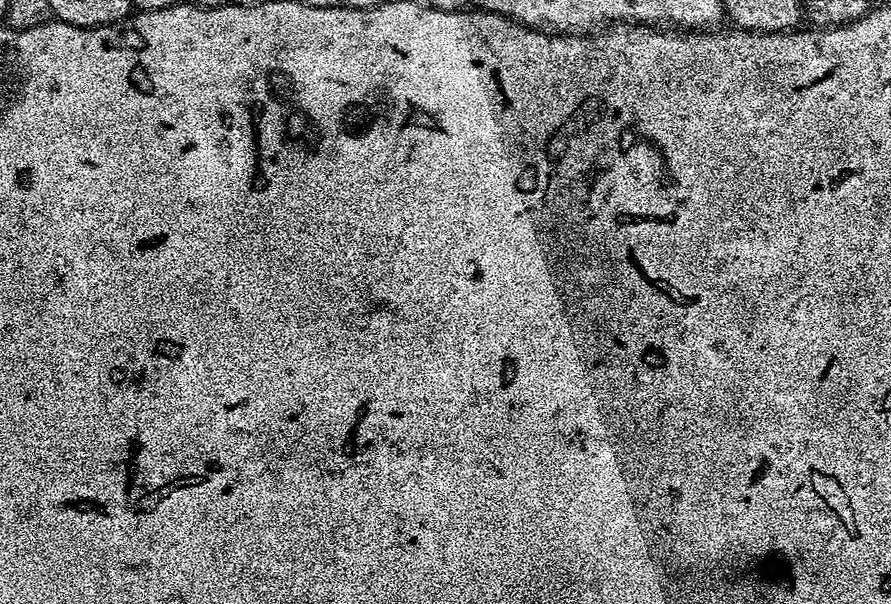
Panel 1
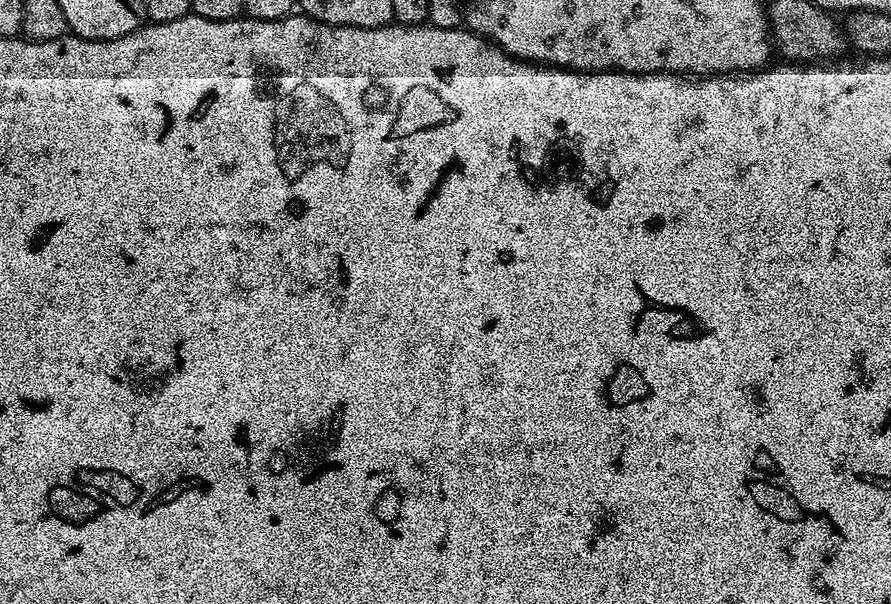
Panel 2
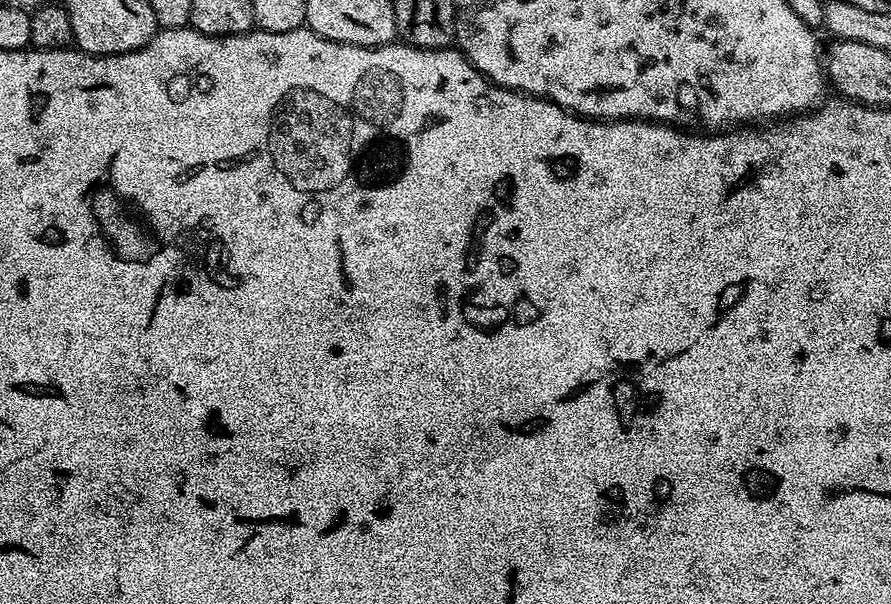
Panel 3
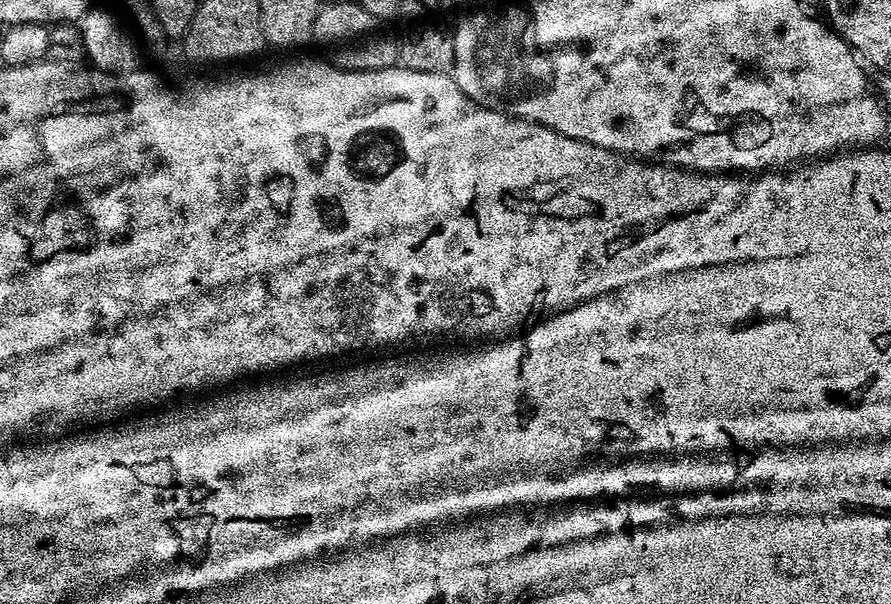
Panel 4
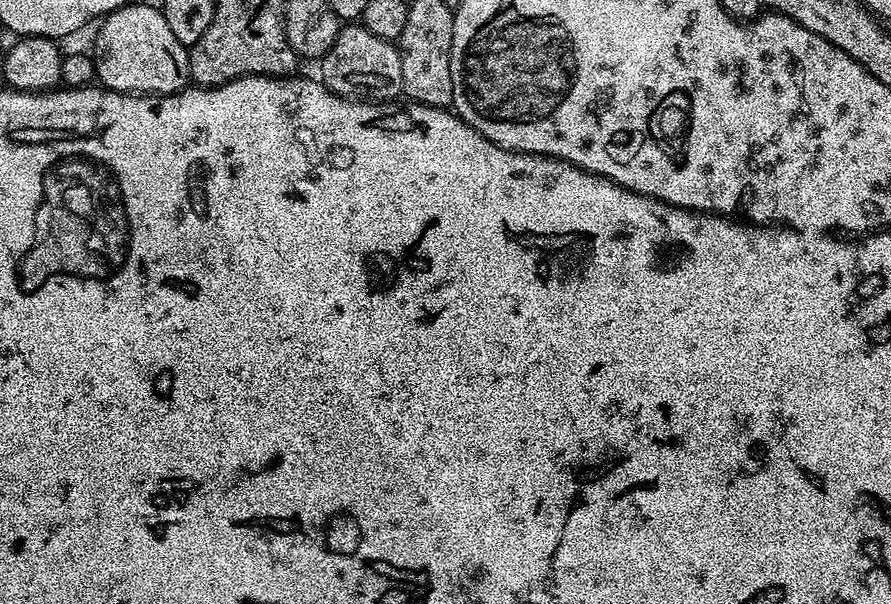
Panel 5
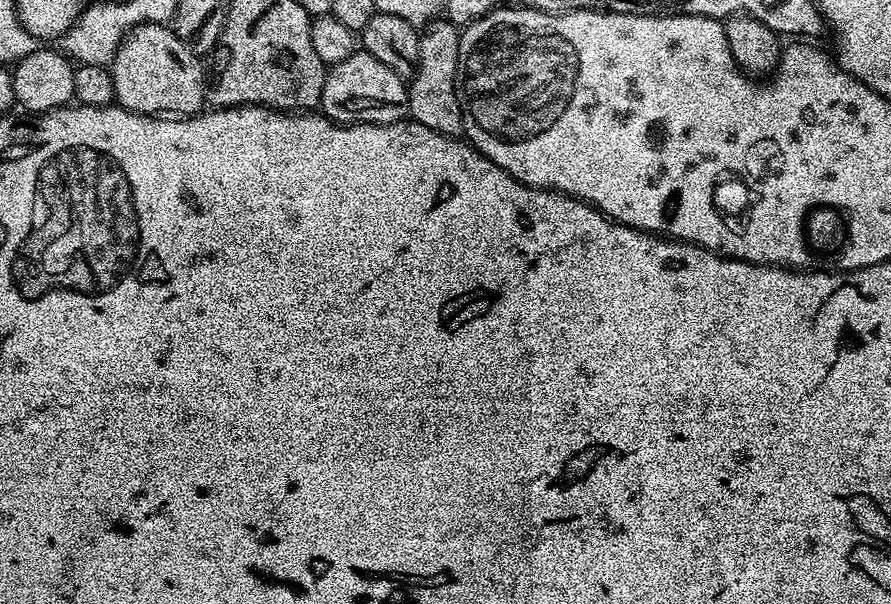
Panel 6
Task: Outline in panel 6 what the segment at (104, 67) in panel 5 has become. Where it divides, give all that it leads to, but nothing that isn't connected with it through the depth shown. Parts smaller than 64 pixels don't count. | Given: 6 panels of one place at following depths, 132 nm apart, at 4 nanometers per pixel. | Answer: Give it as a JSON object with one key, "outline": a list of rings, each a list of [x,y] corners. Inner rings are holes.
{"outline":[[[167,23],[140,24],[130,29],[122,43],[116,48],[110,71],[114,82],[115,103],[128,112],[145,114],[175,114],[183,118],[199,113],[206,104],[206,68],[201,57],[197,56],[172,33]]]}

